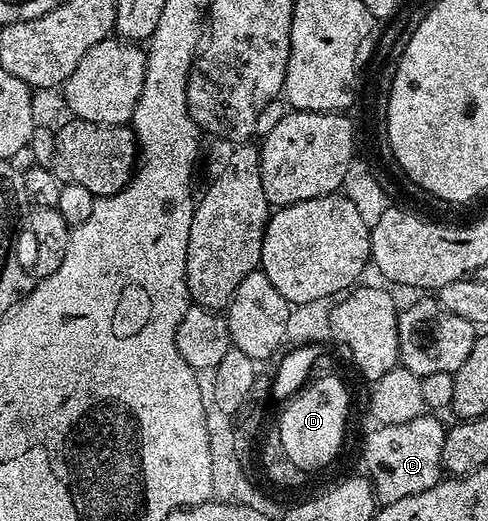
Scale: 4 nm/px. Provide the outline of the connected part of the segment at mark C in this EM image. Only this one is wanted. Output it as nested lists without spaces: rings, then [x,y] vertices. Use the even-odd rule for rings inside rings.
[[[422,415],[411,419],[411,423],[377,425],[374,433],[366,435],[361,457],[369,468],[367,476],[381,505],[419,495],[442,480],[441,455],[446,426],[433,417],[436,416]]]

